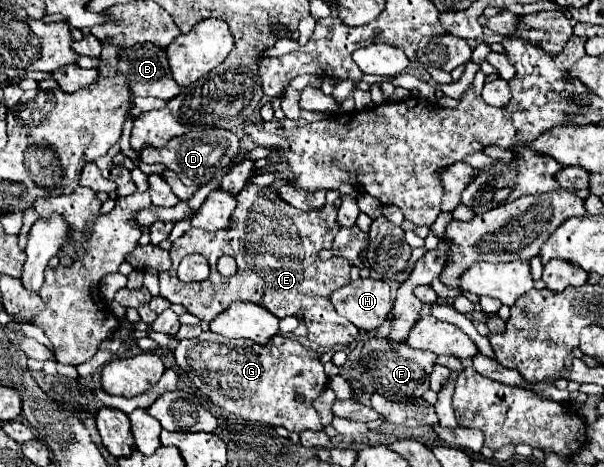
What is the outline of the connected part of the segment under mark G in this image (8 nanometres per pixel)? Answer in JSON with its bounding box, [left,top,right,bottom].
[174,332,328,432]

